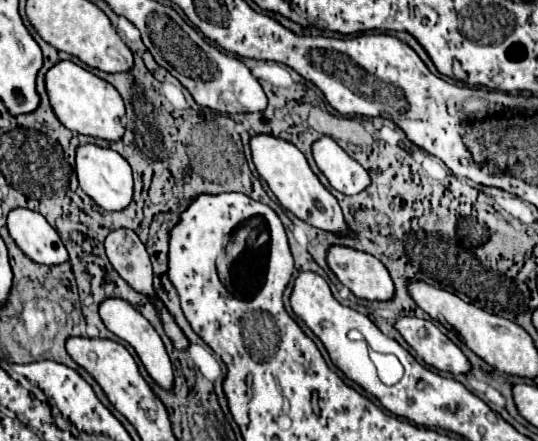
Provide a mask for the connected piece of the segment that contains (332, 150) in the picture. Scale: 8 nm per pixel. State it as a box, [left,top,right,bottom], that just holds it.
[312,136,370,194]

